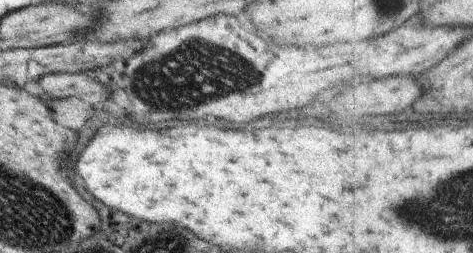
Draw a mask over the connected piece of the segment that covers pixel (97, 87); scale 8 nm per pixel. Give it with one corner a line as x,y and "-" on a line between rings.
84,72
46,74
39,77
38,83
46,96
58,99
70,96
88,99
93,107
98,107
109,92
101,83

